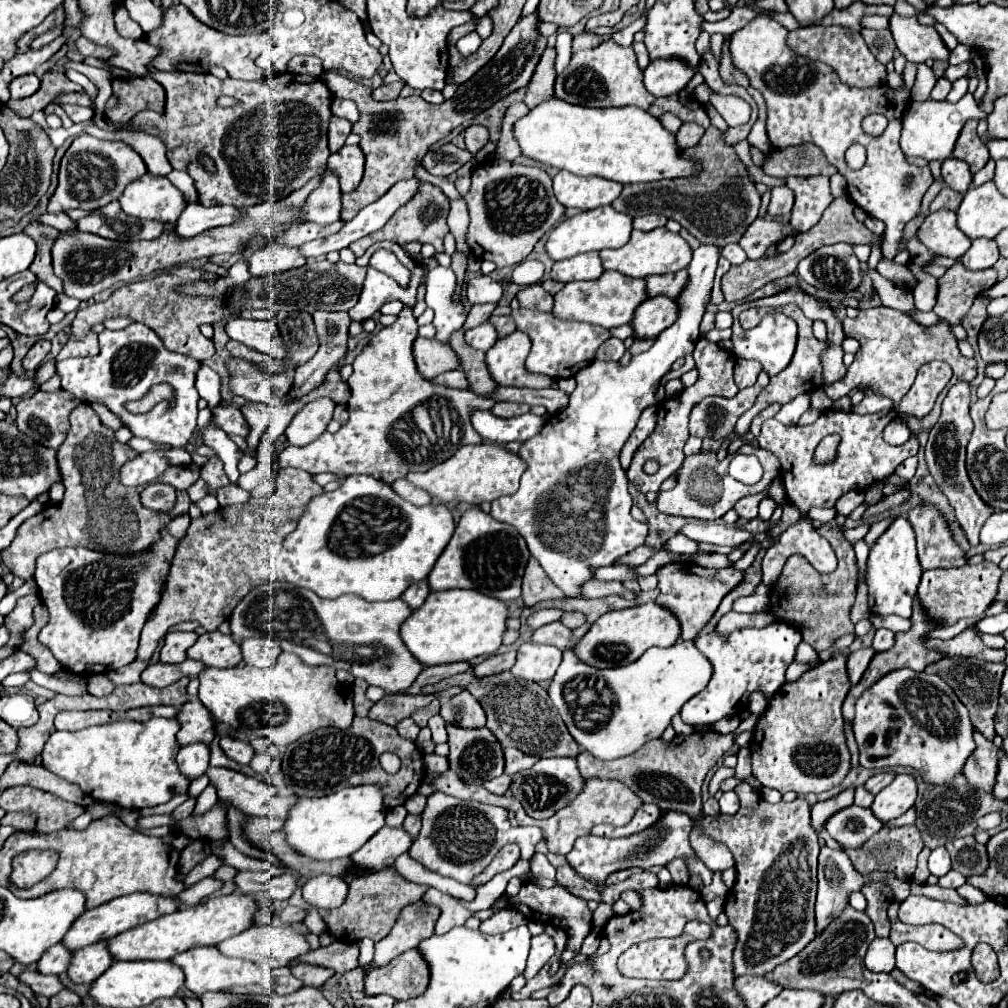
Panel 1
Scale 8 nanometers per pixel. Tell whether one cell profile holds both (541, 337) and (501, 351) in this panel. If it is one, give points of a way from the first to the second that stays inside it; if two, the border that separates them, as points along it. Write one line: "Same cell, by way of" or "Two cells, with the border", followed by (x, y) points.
Two cells, with the border (517, 329), (527, 332), (531, 338), (531, 350), (525, 361), (528, 372), (549, 376), (554, 380)

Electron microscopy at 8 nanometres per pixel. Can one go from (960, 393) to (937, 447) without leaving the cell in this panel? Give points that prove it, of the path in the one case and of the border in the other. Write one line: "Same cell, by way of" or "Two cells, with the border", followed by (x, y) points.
Same cell, by way of (948, 411)

